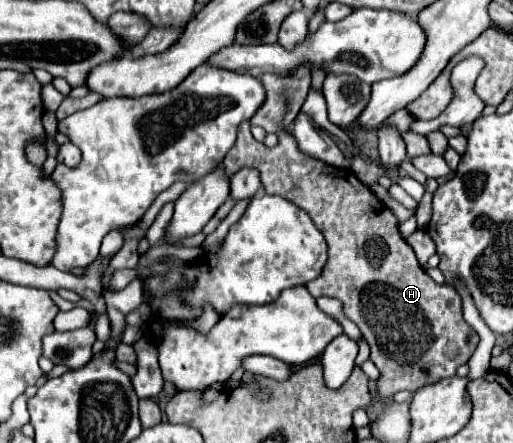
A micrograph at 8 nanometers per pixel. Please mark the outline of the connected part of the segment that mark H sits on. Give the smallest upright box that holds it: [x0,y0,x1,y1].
[222,120,480,400]

